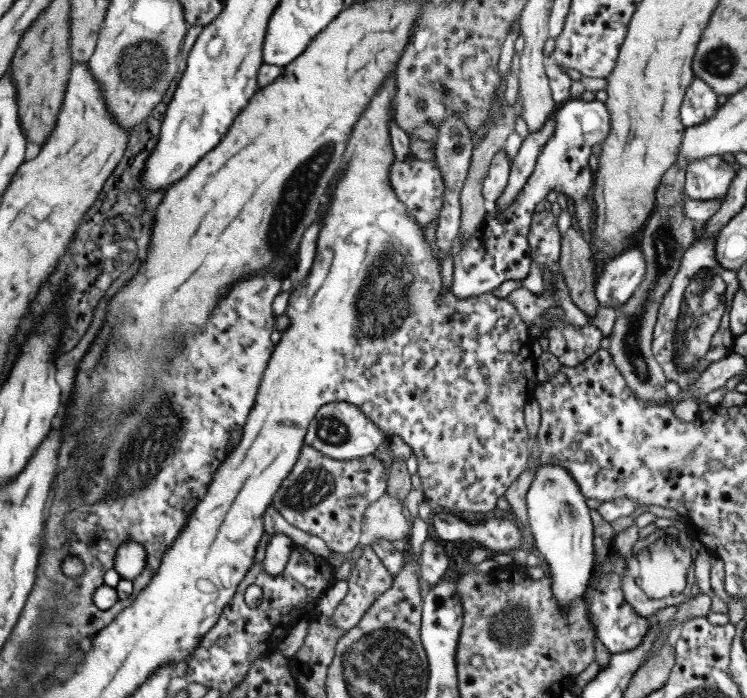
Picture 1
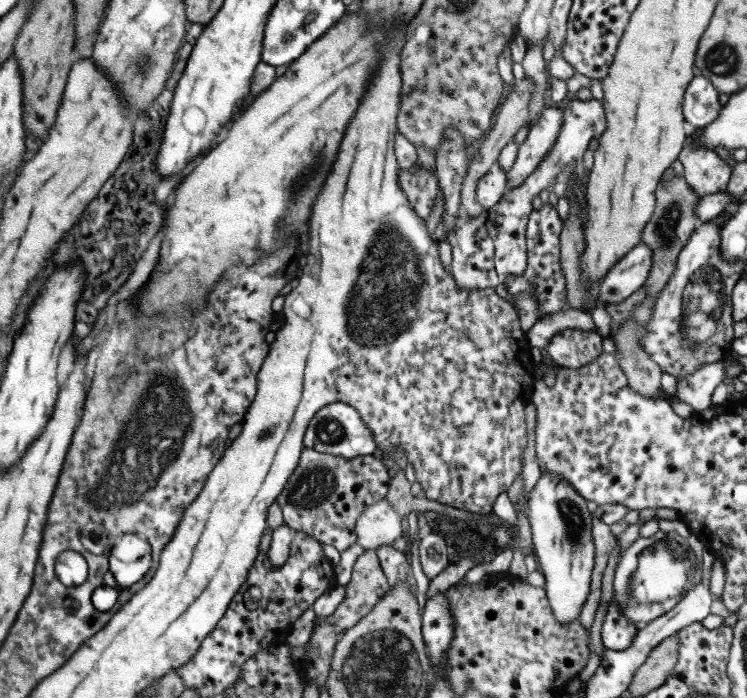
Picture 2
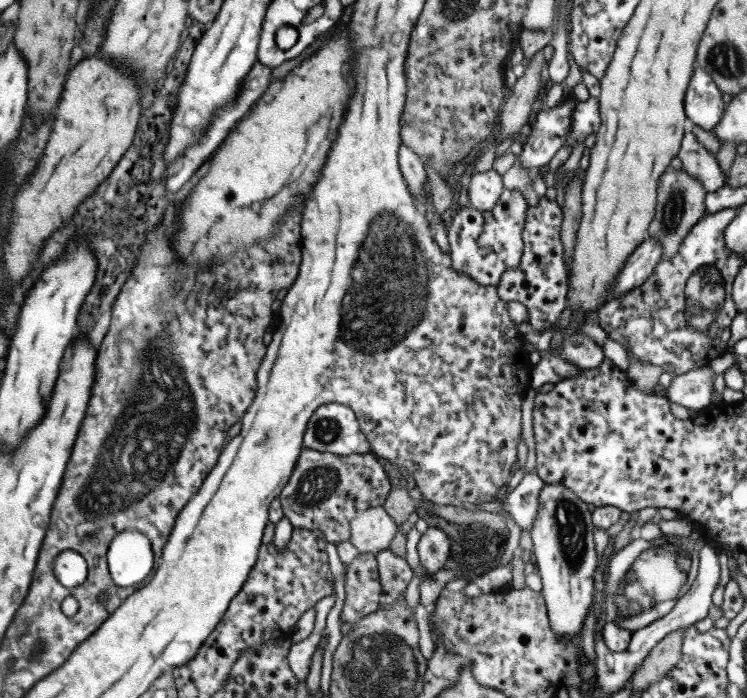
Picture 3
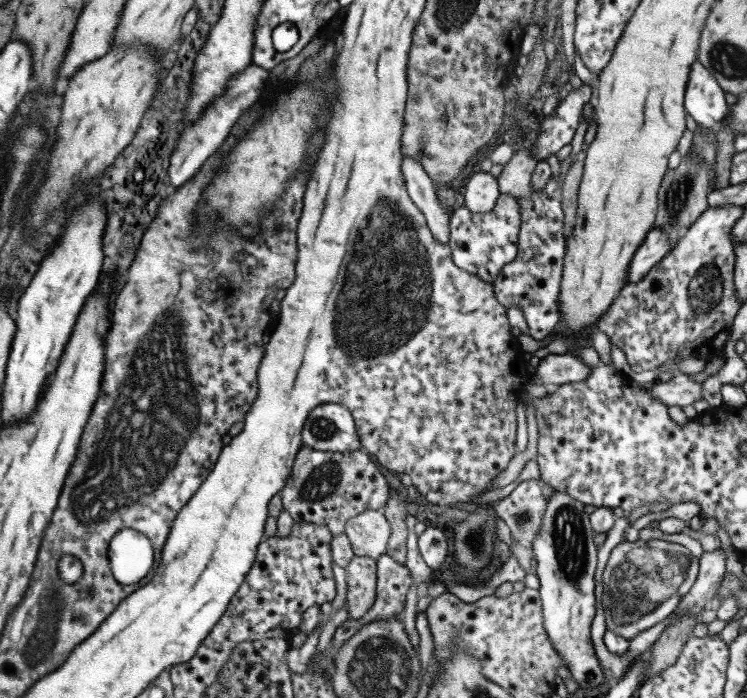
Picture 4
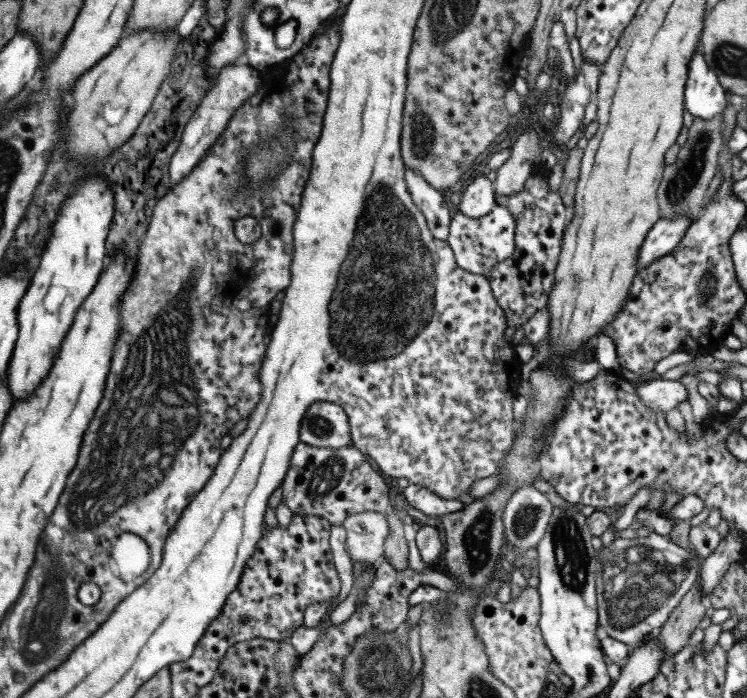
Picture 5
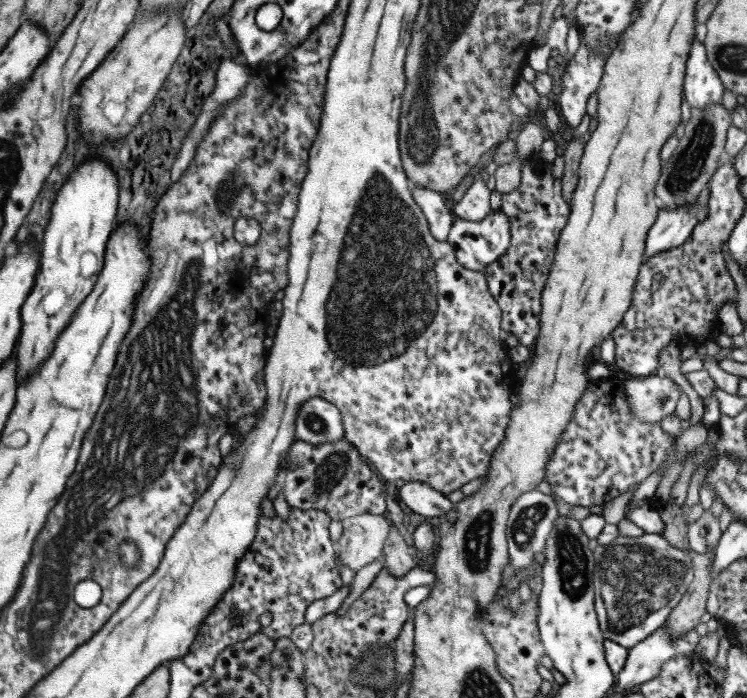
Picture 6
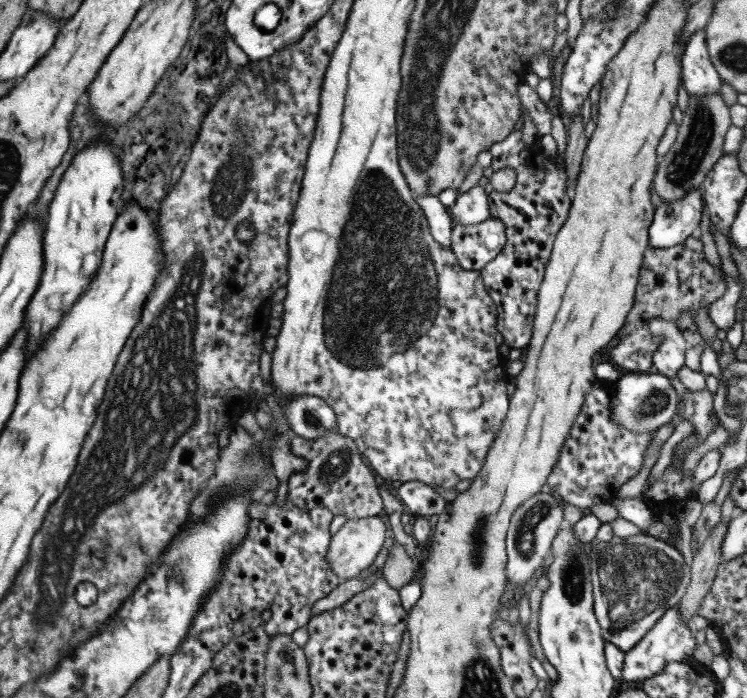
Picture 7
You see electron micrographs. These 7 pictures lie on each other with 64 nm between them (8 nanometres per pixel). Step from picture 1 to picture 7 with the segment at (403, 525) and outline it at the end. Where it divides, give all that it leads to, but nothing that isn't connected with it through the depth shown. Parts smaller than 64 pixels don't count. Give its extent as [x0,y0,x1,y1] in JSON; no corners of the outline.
[324,515,389,581]

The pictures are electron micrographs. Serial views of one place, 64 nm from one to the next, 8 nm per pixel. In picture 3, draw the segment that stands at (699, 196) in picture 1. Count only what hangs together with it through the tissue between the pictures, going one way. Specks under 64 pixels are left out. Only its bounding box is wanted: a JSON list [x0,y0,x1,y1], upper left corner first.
[676,132,725,192]

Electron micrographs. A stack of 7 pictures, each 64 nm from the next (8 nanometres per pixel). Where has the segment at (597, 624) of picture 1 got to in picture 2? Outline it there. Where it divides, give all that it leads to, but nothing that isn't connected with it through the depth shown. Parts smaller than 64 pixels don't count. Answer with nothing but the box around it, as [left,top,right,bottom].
[601,598,640,650]

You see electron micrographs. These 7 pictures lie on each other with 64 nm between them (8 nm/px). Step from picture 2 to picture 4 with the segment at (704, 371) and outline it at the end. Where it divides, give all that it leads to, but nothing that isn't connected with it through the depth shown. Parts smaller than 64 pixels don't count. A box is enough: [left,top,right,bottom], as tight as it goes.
[645,372,703,407]

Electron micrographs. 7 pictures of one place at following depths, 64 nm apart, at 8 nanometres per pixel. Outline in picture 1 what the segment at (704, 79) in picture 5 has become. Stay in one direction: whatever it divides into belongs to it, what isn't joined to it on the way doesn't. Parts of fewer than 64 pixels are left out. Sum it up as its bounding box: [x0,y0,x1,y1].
[679,78,718,128]

